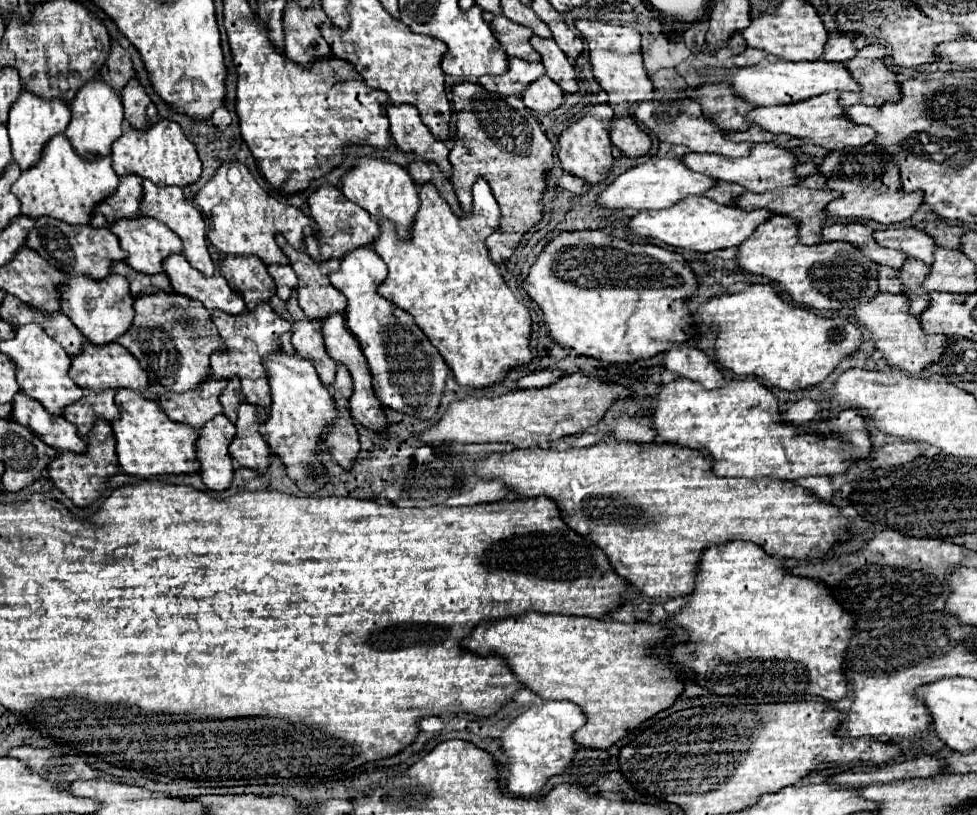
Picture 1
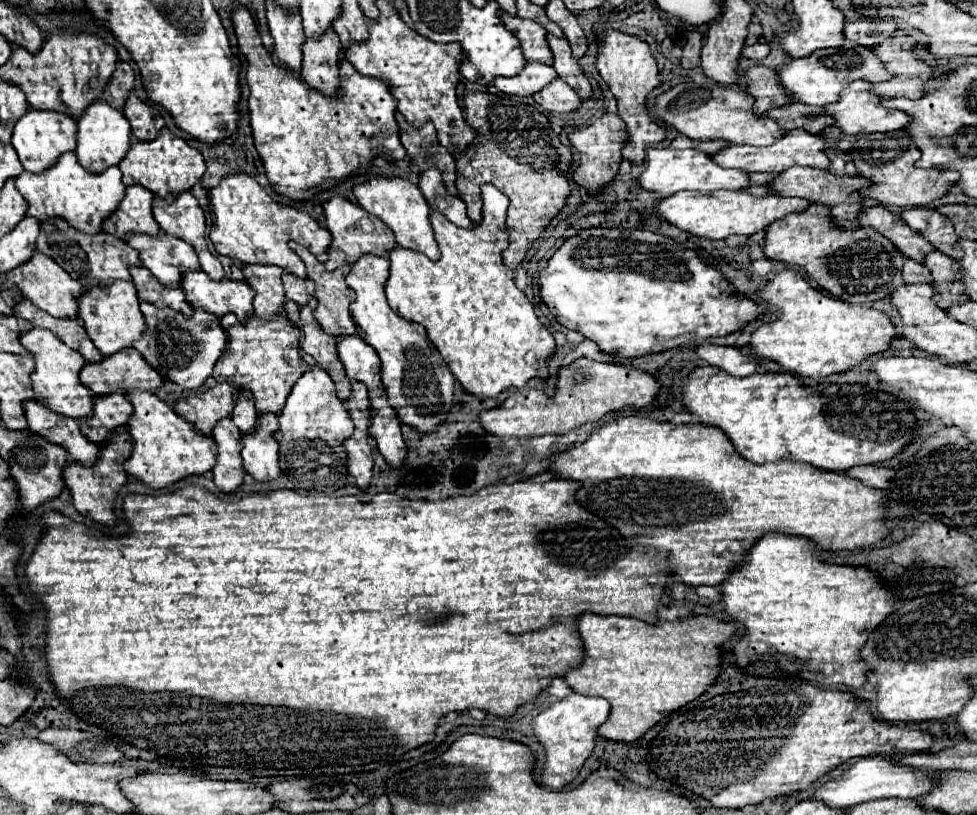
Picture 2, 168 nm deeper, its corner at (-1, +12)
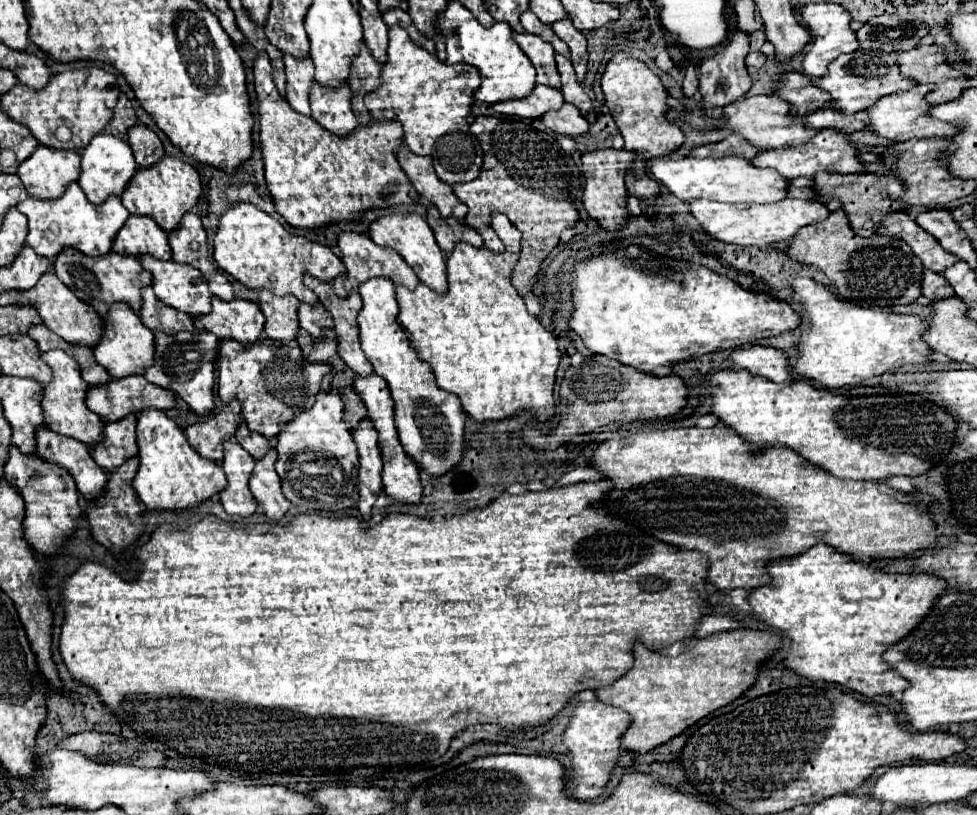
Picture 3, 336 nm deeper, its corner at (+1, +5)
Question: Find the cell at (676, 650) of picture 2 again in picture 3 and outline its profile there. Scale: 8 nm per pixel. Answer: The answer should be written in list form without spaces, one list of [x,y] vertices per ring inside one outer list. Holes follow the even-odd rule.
[[[732,630],[712,634],[698,640],[692,648],[676,658],[662,652],[650,652],[640,642],[634,646],[636,662],[624,678],[612,686],[596,690],[598,700],[616,706],[632,714],[630,732],[622,736],[622,746],[646,754],[674,736],[680,736],[686,728],[706,718],[714,710],[732,704],[740,698],[758,678],[760,666],[782,648],[782,636],[762,630]]]

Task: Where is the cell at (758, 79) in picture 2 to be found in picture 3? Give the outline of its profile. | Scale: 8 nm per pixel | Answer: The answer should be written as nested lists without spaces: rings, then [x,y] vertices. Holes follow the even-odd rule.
[[[786,72],[776,94],[792,104],[792,114],[800,116],[822,110],[830,102],[830,94],[814,86],[810,76],[798,72]]]

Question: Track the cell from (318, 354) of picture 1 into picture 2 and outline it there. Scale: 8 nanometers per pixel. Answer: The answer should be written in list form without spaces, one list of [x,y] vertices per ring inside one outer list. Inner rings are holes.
[[[312,297],[304,307],[300,307],[300,331],[302,331],[302,337],[300,337],[300,345],[302,349],[312,355],[316,359],[316,363],[320,367],[324,367],[332,381],[336,383],[336,393],[340,399],[348,399],[350,395],[350,379],[336,355],[336,337],[334,335],[328,335],[322,331],[320,323],[314,319],[312,311],[316,307],[316,299]]]

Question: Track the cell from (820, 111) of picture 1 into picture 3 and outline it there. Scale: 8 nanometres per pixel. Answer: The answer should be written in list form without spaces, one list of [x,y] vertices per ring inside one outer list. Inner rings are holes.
[[[918,84],[908,92],[898,92],[898,94],[880,98],[874,106],[870,106],[870,110],[866,110],[870,114],[868,130],[874,130],[878,136],[884,136],[894,142],[906,142],[912,138],[932,138],[932,136],[950,138],[950,136],[958,134],[958,126],[928,116],[930,104],[926,102],[926,94],[930,94],[934,88],[936,88],[934,84]]]

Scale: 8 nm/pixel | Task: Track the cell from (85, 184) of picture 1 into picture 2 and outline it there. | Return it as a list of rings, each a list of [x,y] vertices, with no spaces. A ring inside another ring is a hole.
[[[74,151],[62,153],[58,161],[48,167],[48,171],[24,171],[16,177],[16,189],[30,205],[26,215],[36,217],[40,221],[50,217],[62,217],[80,231],[100,231],[104,215],[108,215],[108,211],[112,211],[112,207],[120,203],[120,195],[124,195],[124,183],[118,165],[112,165],[102,173],[90,173],[78,163]]]

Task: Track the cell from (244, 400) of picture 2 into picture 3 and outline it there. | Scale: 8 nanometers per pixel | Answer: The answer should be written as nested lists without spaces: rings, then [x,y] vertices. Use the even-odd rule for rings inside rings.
[[[242,424],[242,426],[238,428],[236,440],[238,440],[238,444],[240,444],[254,460],[262,460],[262,458],[268,454],[268,450],[270,450],[270,442],[268,442],[266,438],[262,438],[260,434],[250,432],[250,430],[246,428],[246,424]]]

